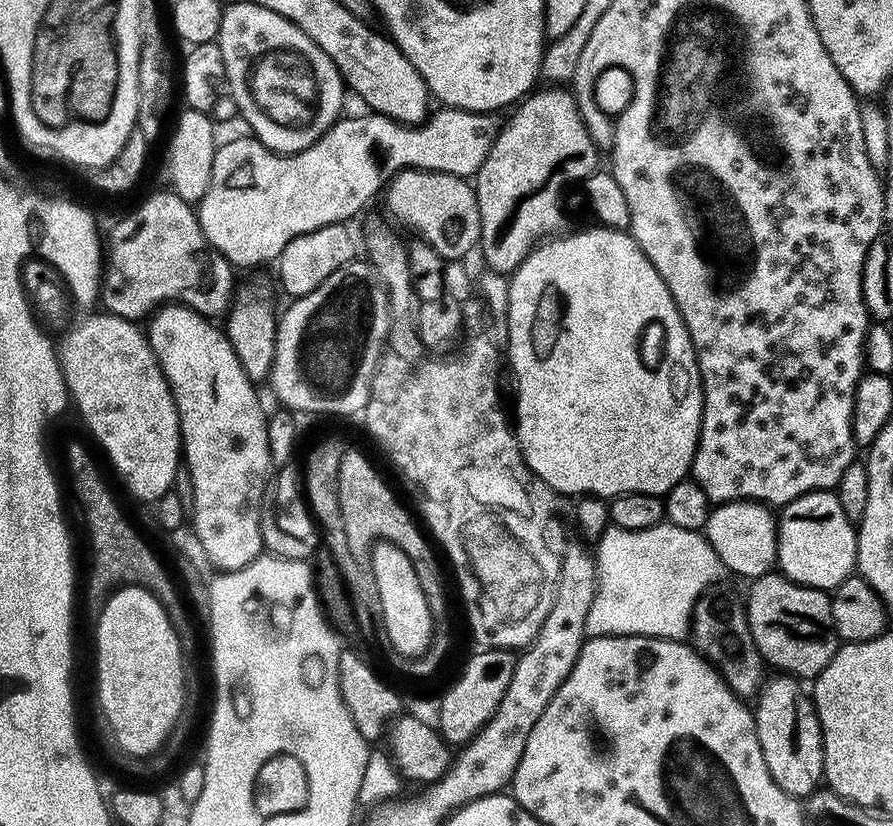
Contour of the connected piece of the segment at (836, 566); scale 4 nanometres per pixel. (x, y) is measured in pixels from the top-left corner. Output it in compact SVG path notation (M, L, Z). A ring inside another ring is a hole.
M835 491L808 492L783 505L778 512L776 526L776 559L783 575L796 584L831 590L853 575L856 566L857 525L846 518L842 502Z

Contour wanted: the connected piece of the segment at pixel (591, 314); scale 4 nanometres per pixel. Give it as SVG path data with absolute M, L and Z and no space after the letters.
M595 226L596 228L588 228L585 232L576 232L577 230L569 231L567 234L561 234L555 238L549 238L536 245L536 249L531 252L523 260L519 266L516 267L515 272L511 273L509 284L509 346L506 349L506 360L512 363L512 376L516 379L516 416L514 412L514 431L516 433L516 441L520 443L520 449L524 455L524 461L530 466L530 470L538 478L542 478L548 485L552 487L552 491L556 494L565 492L568 496L574 496L573 498L583 497L601 497L601 498L615 498L618 496L625 496L631 492L637 492L638 494L650 494L651 496L665 497L668 495L668 491L674 486L678 486L678 482L682 482L691 473L692 460L696 457L696 447L698 446L698 438L700 437L700 423L702 422L702 414L704 413L704 387L700 384L700 367L696 361L696 350L690 350L690 376L688 376L688 368L684 368L686 372L684 374L676 374L676 380L674 380L674 390L642 390L642 388L634 388L634 386L624 386L628 382L624 382L624 378L614 370L610 372L610 364L608 364L608 358L606 358L606 368L604 368L604 358L600 354L602 350L602 344L636 344L636 336L642 332L642 328L650 326L650 324L658 324L660 328L660 356L664 356L664 350L668 352L668 346L674 348L674 352L670 354L686 354L686 344L692 344L692 334L689 328L684 325L684 319L682 314L678 310L678 306L674 302L674 298L670 294L670 290L666 286L666 282L662 282L662 278L658 274L658 270L654 270L654 266L646 258L644 251L638 246L638 242L627 231L619 228L606 228L603 226Z

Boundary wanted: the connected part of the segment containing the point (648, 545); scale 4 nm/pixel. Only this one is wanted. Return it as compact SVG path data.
M661 522L654 527L643 528L640 531L626 530L610 524L607 526L601 537L597 540L594 548L594 559L596 561L597 585L594 601L591 602L590 611L586 618L586 626L584 632L587 637L604 637L604 636L648 636L662 637L665 640L680 640L683 639L691 629L692 612L696 608L696 603L701 599L711 588L712 584L716 583L723 575L726 574L724 563L718 558L717 552L703 535L701 531L684 530L682 527L674 526L667 522Z

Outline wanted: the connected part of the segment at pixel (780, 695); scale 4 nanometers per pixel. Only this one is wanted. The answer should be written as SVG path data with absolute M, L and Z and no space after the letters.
M776 674L771 680L772 677L763 685L755 701L757 704L754 704L762 758L766 758L766 766L782 791L797 798L807 798L824 780L824 739L816 705L797 677Z

